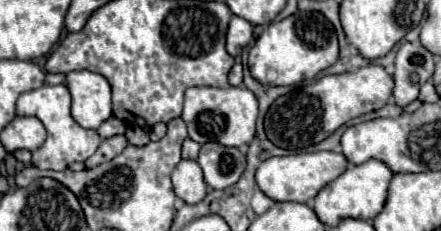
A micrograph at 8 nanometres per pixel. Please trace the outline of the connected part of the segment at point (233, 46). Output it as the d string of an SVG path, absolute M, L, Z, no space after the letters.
M231 16L227 30L227 52L231 56L239 56L241 50L249 44L251 36L253 36L253 24L239 16Z

